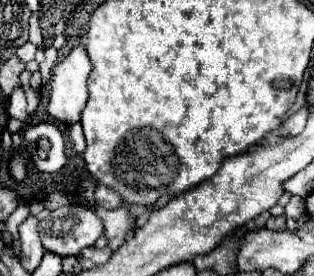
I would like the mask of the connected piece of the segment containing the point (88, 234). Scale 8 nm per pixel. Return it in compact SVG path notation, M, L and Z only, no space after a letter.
M70 204L54 210L48 228L40 232L44 250L60 256L80 256L80 252L92 246L102 234L104 224L100 216L84 204Z

